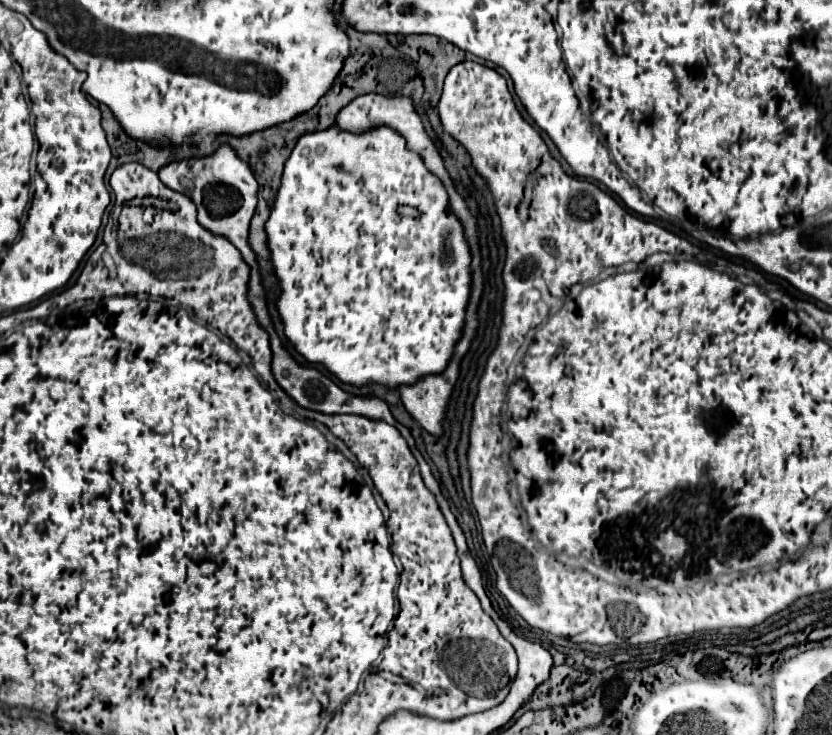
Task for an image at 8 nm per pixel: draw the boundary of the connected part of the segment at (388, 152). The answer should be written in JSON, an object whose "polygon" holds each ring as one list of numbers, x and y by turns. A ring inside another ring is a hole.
{"polygon":[[332,126,328,130,304,134,290,158,286,160,280,188,270,212,270,218,266,222,266,238,268,238,268,250,270,250,270,262,272,272,278,280,280,294,276,298,276,308,284,324,284,336,288,342,296,348,298,354,302,354,310,364,322,364,328,372,338,376,340,382,362,388,362,386,384,386,388,390,398,390,400,386,410,386,430,374,442,374,446,370,448,362,452,360,454,346,458,338,462,338,462,326,466,322,466,302,470,300,470,246,464,236,464,226,458,220,458,216,450,210,448,192,444,184,426,170,422,156,418,152,412,152,406,148,406,138,392,130,390,126,376,126,362,134,352,134,346,130,340,130,338,126],[354,306,382,306,382,314,376,316,376,320,370,320,368,310,354,312]]}

